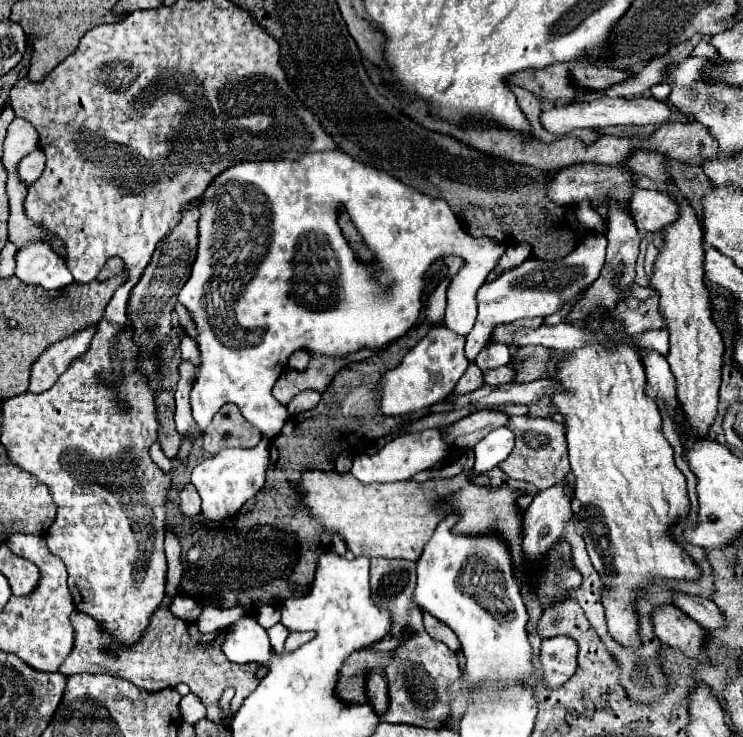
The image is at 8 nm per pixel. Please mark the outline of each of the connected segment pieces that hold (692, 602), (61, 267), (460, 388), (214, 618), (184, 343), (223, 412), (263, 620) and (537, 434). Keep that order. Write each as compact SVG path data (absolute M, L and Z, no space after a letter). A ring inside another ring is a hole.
M677 593L673 597L673 603L685 611L691 619L695 619L699 625L709 627L709 629L717 629L725 625L725 619L721 615L721 611L717 609L717 605L705 597L699 595L687 595L687 593Z
M27 243L15 255L15 277L27 285L61 289L73 281L65 261L49 243Z
M469 366L453 389L453 395L463 395L484 385L483 372L477 366Z
M205 605L201 615L197 617L197 627L201 633L213 633L213 631L223 631L227 629L233 621L245 617L247 613L241 607L233 607L233 609L223 609L223 607L213 607L213 605Z
M185 335L183 339L181 339L181 351L183 351L183 359L191 361L195 367L199 365L199 353L197 353L195 341L193 341L189 335Z
M233 403L221 407L203 433L203 449L211 455L217 455L227 447L255 447L259 441L261 433L241 415Z
M261 605L259 607L259 611L257 611L257 623L261 625L261 627L265 627L265 629L269 629L269 627L273 627L275 623L279 623L279 619L281 619L281 609L277 607L277 605Z
M511 415L507 427L515 433L516 441L511 454L499 467L511 477L521 479L537 487L537 491L545 491L557 483L571 481L569 461L567 461L567 441L565 441L565 427L551 419L543 417L517 417Z

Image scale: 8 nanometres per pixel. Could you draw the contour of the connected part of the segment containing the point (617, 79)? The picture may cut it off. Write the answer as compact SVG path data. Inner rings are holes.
M577 65L571 69L573 81L581 87L589 87L589 89L609 89L611 85L623 83L625 79L629 79L633 73L631 71L617 71L613 67L583 67Z

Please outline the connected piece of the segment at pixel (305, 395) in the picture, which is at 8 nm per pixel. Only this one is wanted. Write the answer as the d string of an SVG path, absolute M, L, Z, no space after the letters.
M309 389L309 391L301 391L299 395L295 395L295 399L289 401L287 409L289 409L291 415L297 415L297 413L303 413L303 411L313 409L319 401L321 401L321 393Z

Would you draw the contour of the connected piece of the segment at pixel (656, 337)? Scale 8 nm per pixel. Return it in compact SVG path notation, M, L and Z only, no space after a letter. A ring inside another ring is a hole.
M659 329L659 331L645 331L641 335L641 339L629 339L635 347L641 349L655 349L661 355L669 353L669 331L667 329Z

